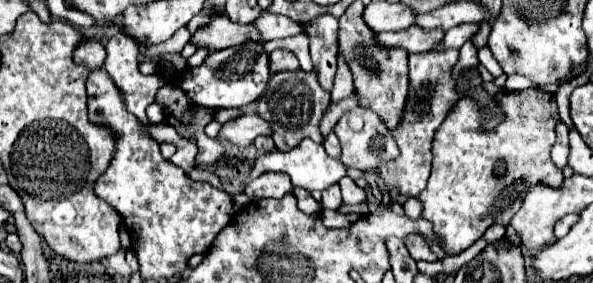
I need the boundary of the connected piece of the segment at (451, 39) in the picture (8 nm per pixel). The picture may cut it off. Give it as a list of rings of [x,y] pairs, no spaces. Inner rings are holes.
[[[462,23],[462,25],[456,25],[452,29],[446,31],[446,37],[440,45],[436,45],[432,51],[442,51],[442,49],[460,49],[466,41],[472,39],[474,31],[478,29],[478,23]]]

